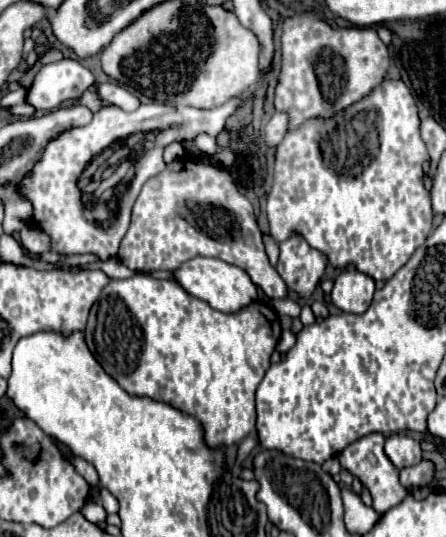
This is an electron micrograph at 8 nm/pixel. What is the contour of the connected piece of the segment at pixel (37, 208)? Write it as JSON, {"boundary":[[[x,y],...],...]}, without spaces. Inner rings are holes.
{"boundary":[[[238,98],[230,100],[226,106],[212,108],[212,110],[198,110],[198,108],[172,108],[164,104],[142,104],[134,112],[124,112],[118,106],[104,106],[98,114],[94,114],[92,122],[82,128],[72,128],[64,134],[60,134],[56,140],[50,140],[42,160],[34,166],[34,170],[22,180],[22,192],[30,198],[34,204],[34,224],[40,226],[54,244],[54,252],[60,254],[86,254],[94,252],[102,260],[108,256],[114,256],[118,252],[120,240],[124,238],[128,224],[130,224],[130,212],[132,204],[142,188],[142,184],[162,172],[162,150],[170,142],[182,142],[182,140],[194,140],[198,132],[208,132],[212,136],[218,136],[224,130],[226,120],[234,114],[238,106]],[[154,132],[154,146],[144,152],[142,162],[136,166],[134,180],[129,183],[127,191],[118,201],[118,212],[114,214],[108,228],[102,228],[98,222],[88,220],[84,214],[84,204],[80,200],[78,190],[78,178],[84,172],[84,168],[90,164],[94,156],[98,156],[102,150],[112,146],[116,140],[124,140],[132,134],[146,134]]]}

